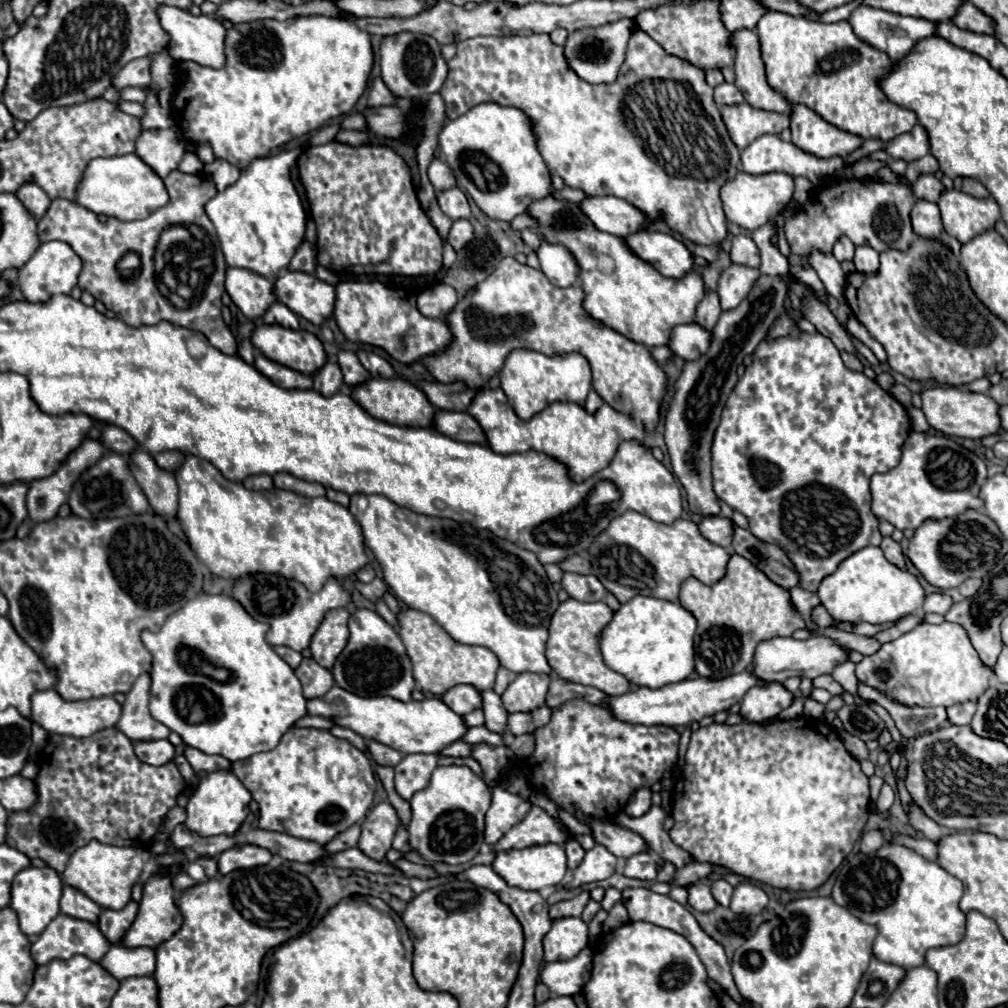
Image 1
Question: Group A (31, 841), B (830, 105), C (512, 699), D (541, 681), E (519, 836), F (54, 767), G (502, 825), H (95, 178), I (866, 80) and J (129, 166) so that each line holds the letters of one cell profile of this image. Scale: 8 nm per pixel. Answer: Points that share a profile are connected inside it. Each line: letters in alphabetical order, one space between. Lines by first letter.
A F
B I
C D
E
G
H J

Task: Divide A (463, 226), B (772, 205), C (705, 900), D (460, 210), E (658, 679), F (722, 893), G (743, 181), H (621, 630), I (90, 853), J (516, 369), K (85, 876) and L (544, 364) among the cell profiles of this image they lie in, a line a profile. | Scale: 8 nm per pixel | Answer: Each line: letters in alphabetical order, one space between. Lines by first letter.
A
B G
C
D
E H
F
I K
J L

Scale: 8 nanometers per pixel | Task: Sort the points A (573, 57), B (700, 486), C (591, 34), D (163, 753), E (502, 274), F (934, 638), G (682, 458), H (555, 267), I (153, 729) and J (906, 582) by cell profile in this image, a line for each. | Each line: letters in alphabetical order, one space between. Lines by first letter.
A C
B G
D
E
F
H
I
J

